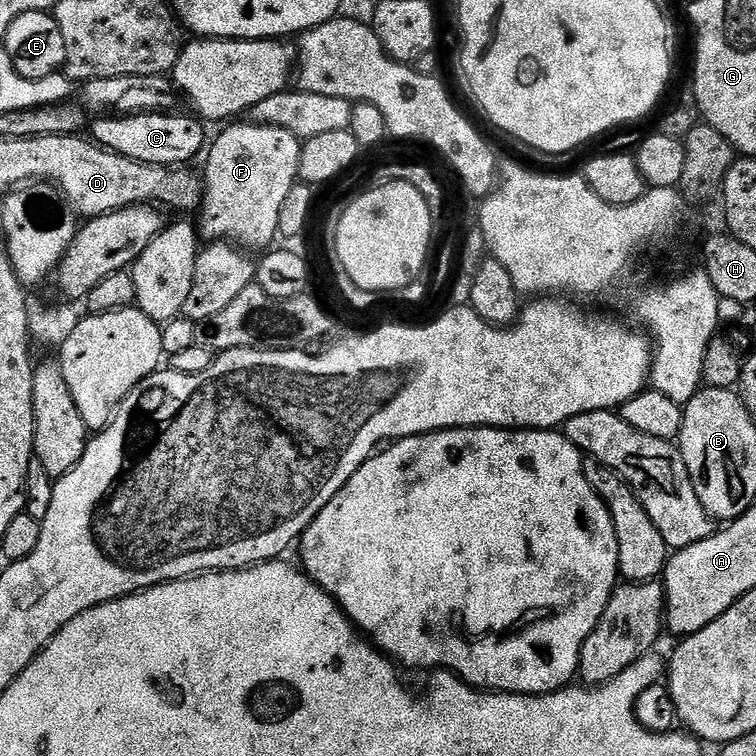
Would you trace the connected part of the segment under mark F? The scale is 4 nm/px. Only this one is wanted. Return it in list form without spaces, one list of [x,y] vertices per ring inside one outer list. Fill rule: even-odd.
[[[232,122],[225,132],[216,136],[207,149],[208,165],[202,171],[202,203],[198,209],[198,232],[208,242],[231,242],[241,249],[264,250],[272,239],[277,239],[280,227],[278,214],[282,214],[282,202],[286,194],[298,183],[300,174],[300,149],[302,141],[282,126],[253,122]]]

